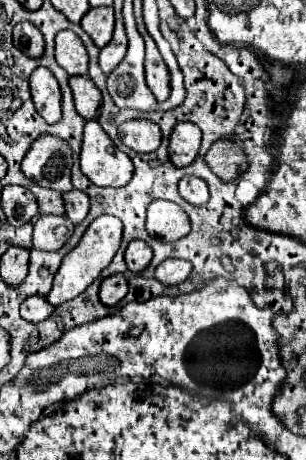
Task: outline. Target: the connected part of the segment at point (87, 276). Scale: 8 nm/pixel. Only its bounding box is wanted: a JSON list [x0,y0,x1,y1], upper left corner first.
[47,215,123,307]

